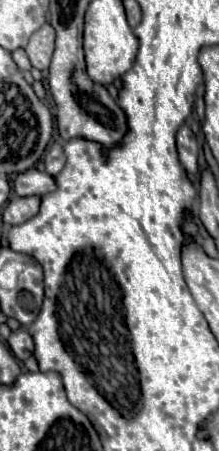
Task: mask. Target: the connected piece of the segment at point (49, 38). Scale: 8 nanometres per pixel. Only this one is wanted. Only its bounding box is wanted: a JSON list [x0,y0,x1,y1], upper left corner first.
[25,22,55,70]

